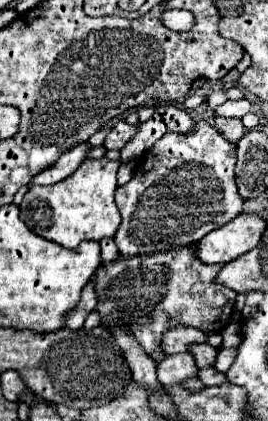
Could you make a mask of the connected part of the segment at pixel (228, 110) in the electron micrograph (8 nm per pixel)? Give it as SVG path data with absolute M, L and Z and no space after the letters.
M238 99L238 101L226 101L224 105L220 105L214 115L222 115L222 117L244 117L250 111L252 111L252 103L248 99Z

